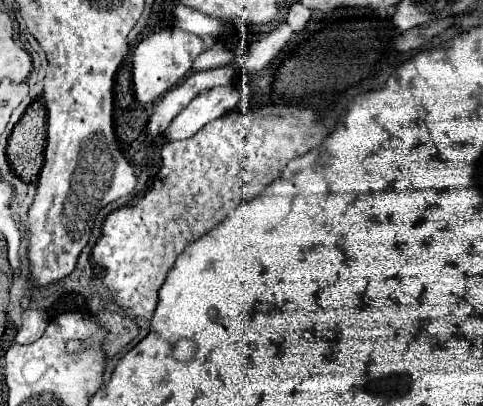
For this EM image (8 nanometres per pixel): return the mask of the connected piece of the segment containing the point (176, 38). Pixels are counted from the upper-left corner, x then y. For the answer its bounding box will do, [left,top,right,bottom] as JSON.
[133,29,203,105]

